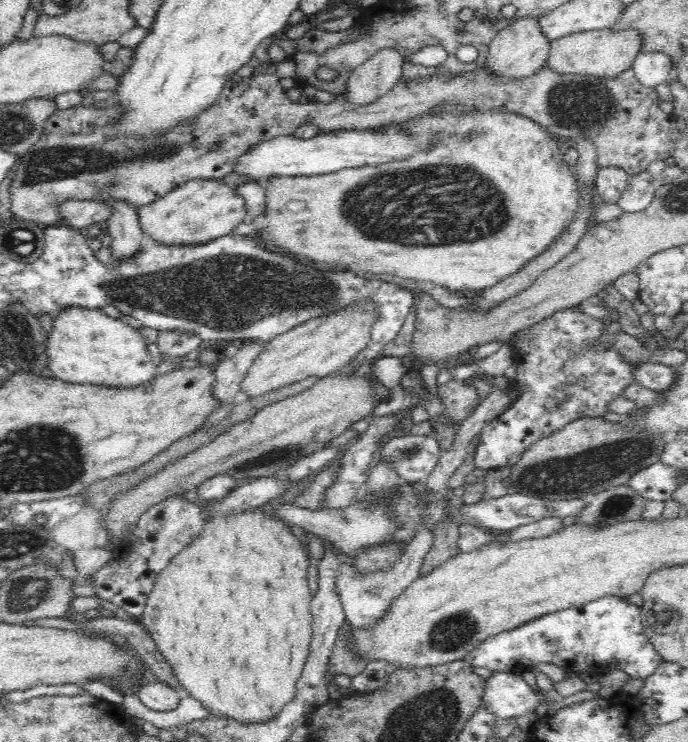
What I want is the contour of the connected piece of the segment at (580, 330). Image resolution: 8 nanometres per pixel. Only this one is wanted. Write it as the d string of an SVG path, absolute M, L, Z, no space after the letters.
M564 309L546 317L537 325L524 330L515 340L514 360L517 364L515 381L519 389L515 401L500 416L486 423L479 433L478 445L474 451L476 468L504 468L514 466L522 458L526 448L538 442L543 436L554 434L579 418L602 417L610 412L608 404L622 397L624 388L634 383L634 368L638 363L626 361L615 344L605 347L601 344L600 333L603 323L601 319L590 316L578 309Z

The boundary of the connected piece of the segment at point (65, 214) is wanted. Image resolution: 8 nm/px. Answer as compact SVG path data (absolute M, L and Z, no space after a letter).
M70 200L58 205L58 211L62 215L62 220L57 226L70 226L79 231L84 231L91 224L106 221L112 214L114 209L112 205L90 200Z

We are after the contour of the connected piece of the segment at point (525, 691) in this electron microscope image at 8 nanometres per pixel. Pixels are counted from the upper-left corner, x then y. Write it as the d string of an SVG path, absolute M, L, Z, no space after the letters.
M496 672L486 682L482 705L504 720L534 712L542 702L549 700L545 693L536 692L514 672Z

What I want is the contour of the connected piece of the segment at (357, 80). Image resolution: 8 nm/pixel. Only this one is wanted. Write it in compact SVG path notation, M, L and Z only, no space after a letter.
M382 49L350 76L344 94L356 105L367 105L387 94L401 80L404 58L398 49Z

